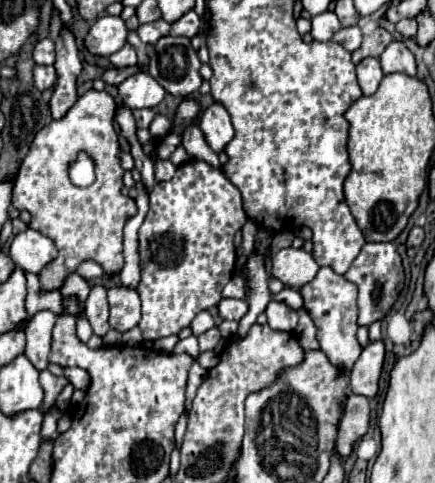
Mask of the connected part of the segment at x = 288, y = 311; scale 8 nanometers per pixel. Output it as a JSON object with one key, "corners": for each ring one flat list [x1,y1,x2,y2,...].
{"corners":[[270,300,268,302,266,316,268,316,268,324,274,330,294,332,296,326,298,326,298,312,292,310,290,306,286,306,284,302,278,302,278,300]]}

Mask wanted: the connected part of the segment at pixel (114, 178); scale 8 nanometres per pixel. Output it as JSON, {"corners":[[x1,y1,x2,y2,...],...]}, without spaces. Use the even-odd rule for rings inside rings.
{"corners":[[88,90,62,120,52,120,34,136,30,152,20,166,12,192,12,206,28,210,32,214,30,226,54,240,58,248,58,258,38,276,46,290,58,290,64,278,74,272,82,260,94,260,106,272,122,270,122,228,126,220,134,216,136,204,130,196,120,194,124,170,120,166,114,114,116,102,106,90],[80,150,84,150,96,166,96,180,88,188,78,188,68,180,68,164]]}

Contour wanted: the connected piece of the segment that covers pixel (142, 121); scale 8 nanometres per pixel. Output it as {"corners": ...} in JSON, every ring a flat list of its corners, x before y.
{"corners":[[142,108,142,110,134,110,134,118,136,118,136,124,138,124,138,128,146,128,146,126,150,126,150,122,154,120,154,110,150,110,150,108]]}

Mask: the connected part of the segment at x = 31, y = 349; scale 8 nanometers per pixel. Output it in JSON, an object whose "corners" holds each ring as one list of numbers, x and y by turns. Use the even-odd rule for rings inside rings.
{"corners":[[40,310,34,314,26,326,26,350,24,354,28,360,38,368,48,368,48,354,52,344,52,328,56,324,56,314,50,310]]}

